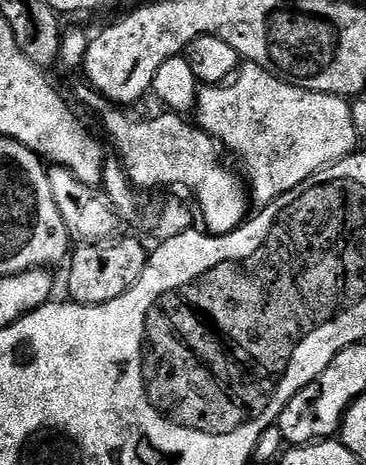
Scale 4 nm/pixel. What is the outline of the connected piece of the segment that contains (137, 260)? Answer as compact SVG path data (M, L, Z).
M120 238L81 244L72 251L67 262L68 301L78 302L80 306L107 304L111 300L119 300L119 296L131 289L139 280L139 276L143 276L143 268L149 263L150 251L145 250L144 244L137 238Z

